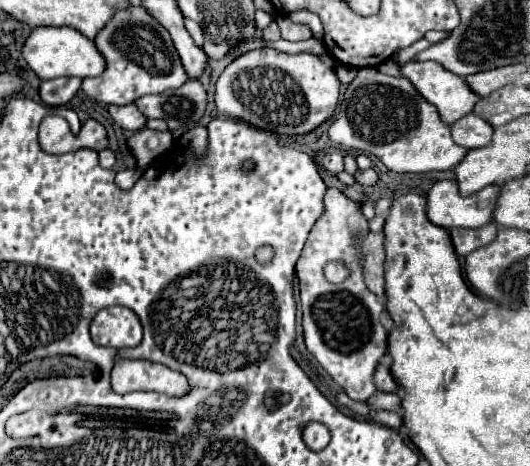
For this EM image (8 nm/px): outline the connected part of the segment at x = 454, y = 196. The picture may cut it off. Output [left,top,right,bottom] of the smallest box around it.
[428,181,498,229]

